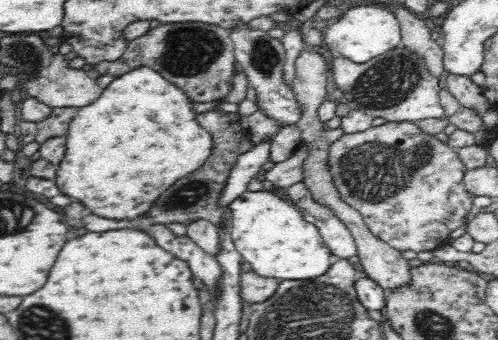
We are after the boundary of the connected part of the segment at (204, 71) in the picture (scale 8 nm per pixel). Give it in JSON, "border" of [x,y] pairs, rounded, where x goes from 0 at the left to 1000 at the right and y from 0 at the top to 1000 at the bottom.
{"border":[[[323,68],[301,82],[291,103],[255,121],[239,174],[195,185],[187,200],[201,221],[239,226],[275,197],[303,197],[361,256],[390,303],[436,300],[460,274],[464,238],[478,206],[460,91],[416,68]]]}

